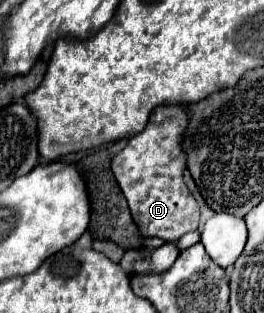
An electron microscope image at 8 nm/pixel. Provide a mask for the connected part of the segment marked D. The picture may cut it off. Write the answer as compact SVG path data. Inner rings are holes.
M159 106L153 110L147 126L143 132L135 134L133 138L129 138L127 146L111 160L111 170L121 186L121 192L127 198L133 222L137 224L139 232L149 238L149 236L157 236L161 240L177 240L183 234L197 230L199 224L199 206L195 202L195 198L191 196L191 192L187 190L185 182L183 182L183 170L185 170L185 152L181 150L181 134L185 130L187 124L187 116L183 106Z

